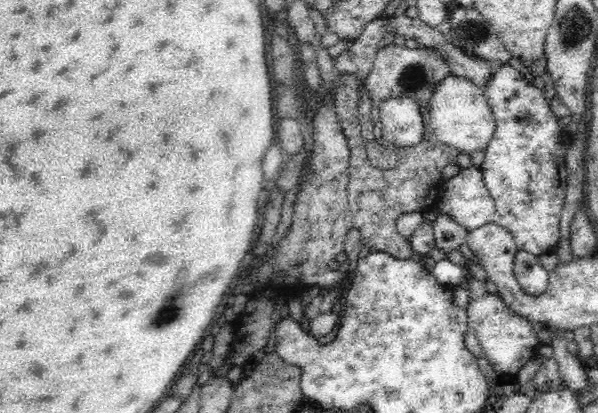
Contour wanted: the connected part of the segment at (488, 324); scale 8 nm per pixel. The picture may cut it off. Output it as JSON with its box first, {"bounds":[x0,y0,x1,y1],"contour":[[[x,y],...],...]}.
{"bounds":[461,275,541,375],"contour":[[[471,275],[461,283],[461,287],[465,287],[471,295],[469,307],[467,307],[467,315],[469,315],[469,333],[473,333],[479,343],[481,343],[481,351],[483,355],[489,359],[489,365],[493,365],[493,369],[497,371],[497,375],[517,375],[521,371],[523,365],[527,365],[531,359],[535,359],[539,353],[537,349],[541,347],[537,333],[533,331],[533,323],[521,315],[517,315],[507,303],[505,299],[501,299],[501,295],[493,295],[487,293],[485,283],[473,279]]]}

